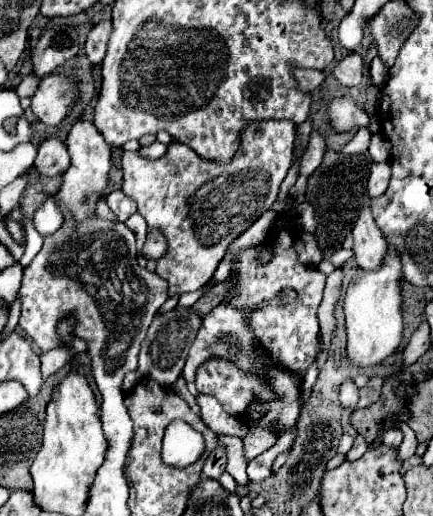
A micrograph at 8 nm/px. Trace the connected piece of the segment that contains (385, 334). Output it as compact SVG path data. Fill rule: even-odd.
M390 249L388 259L378 271L360 269L356 279L350 283L346 291L344 313L346 313L346 333L348 333L348 359L360 369L374 367L376 363L392 355L402 339L400 279L402 279L400 255Z

